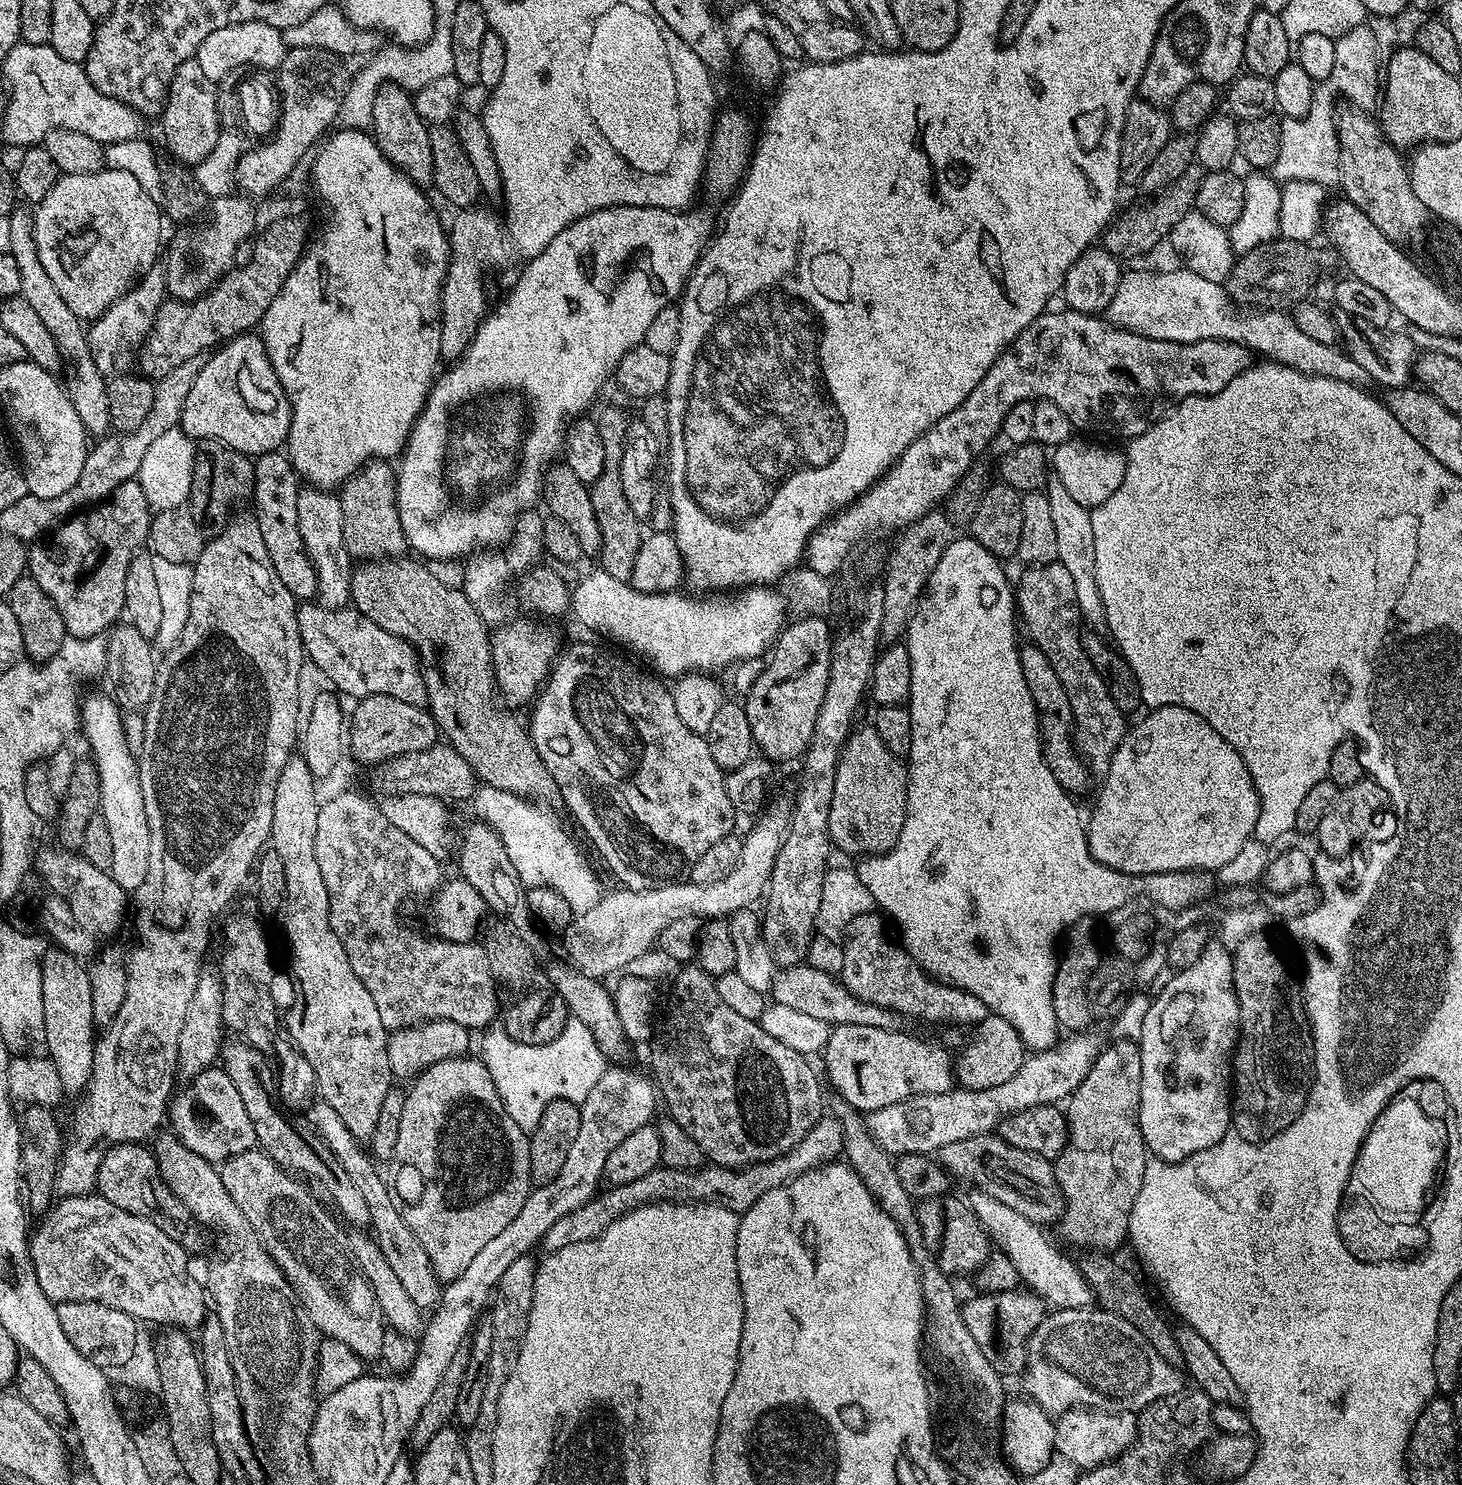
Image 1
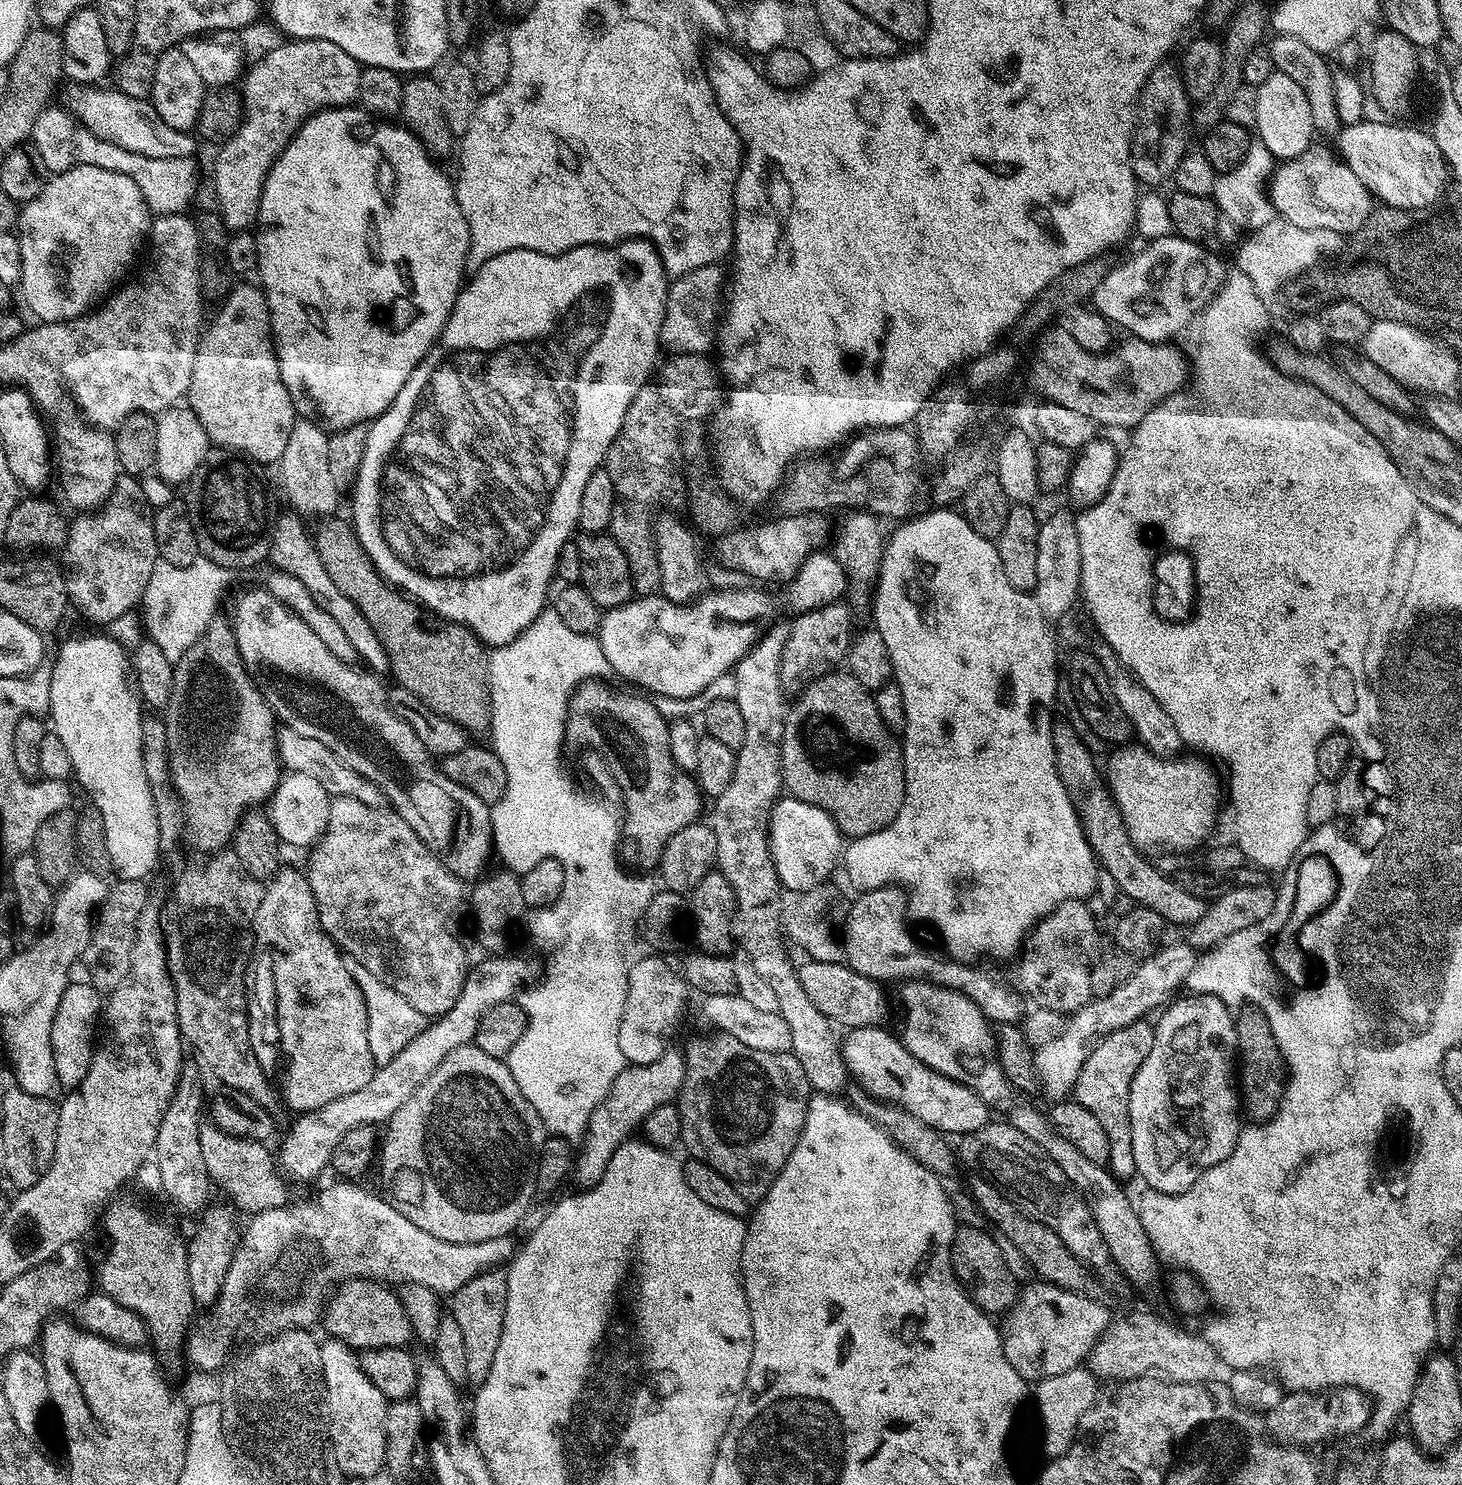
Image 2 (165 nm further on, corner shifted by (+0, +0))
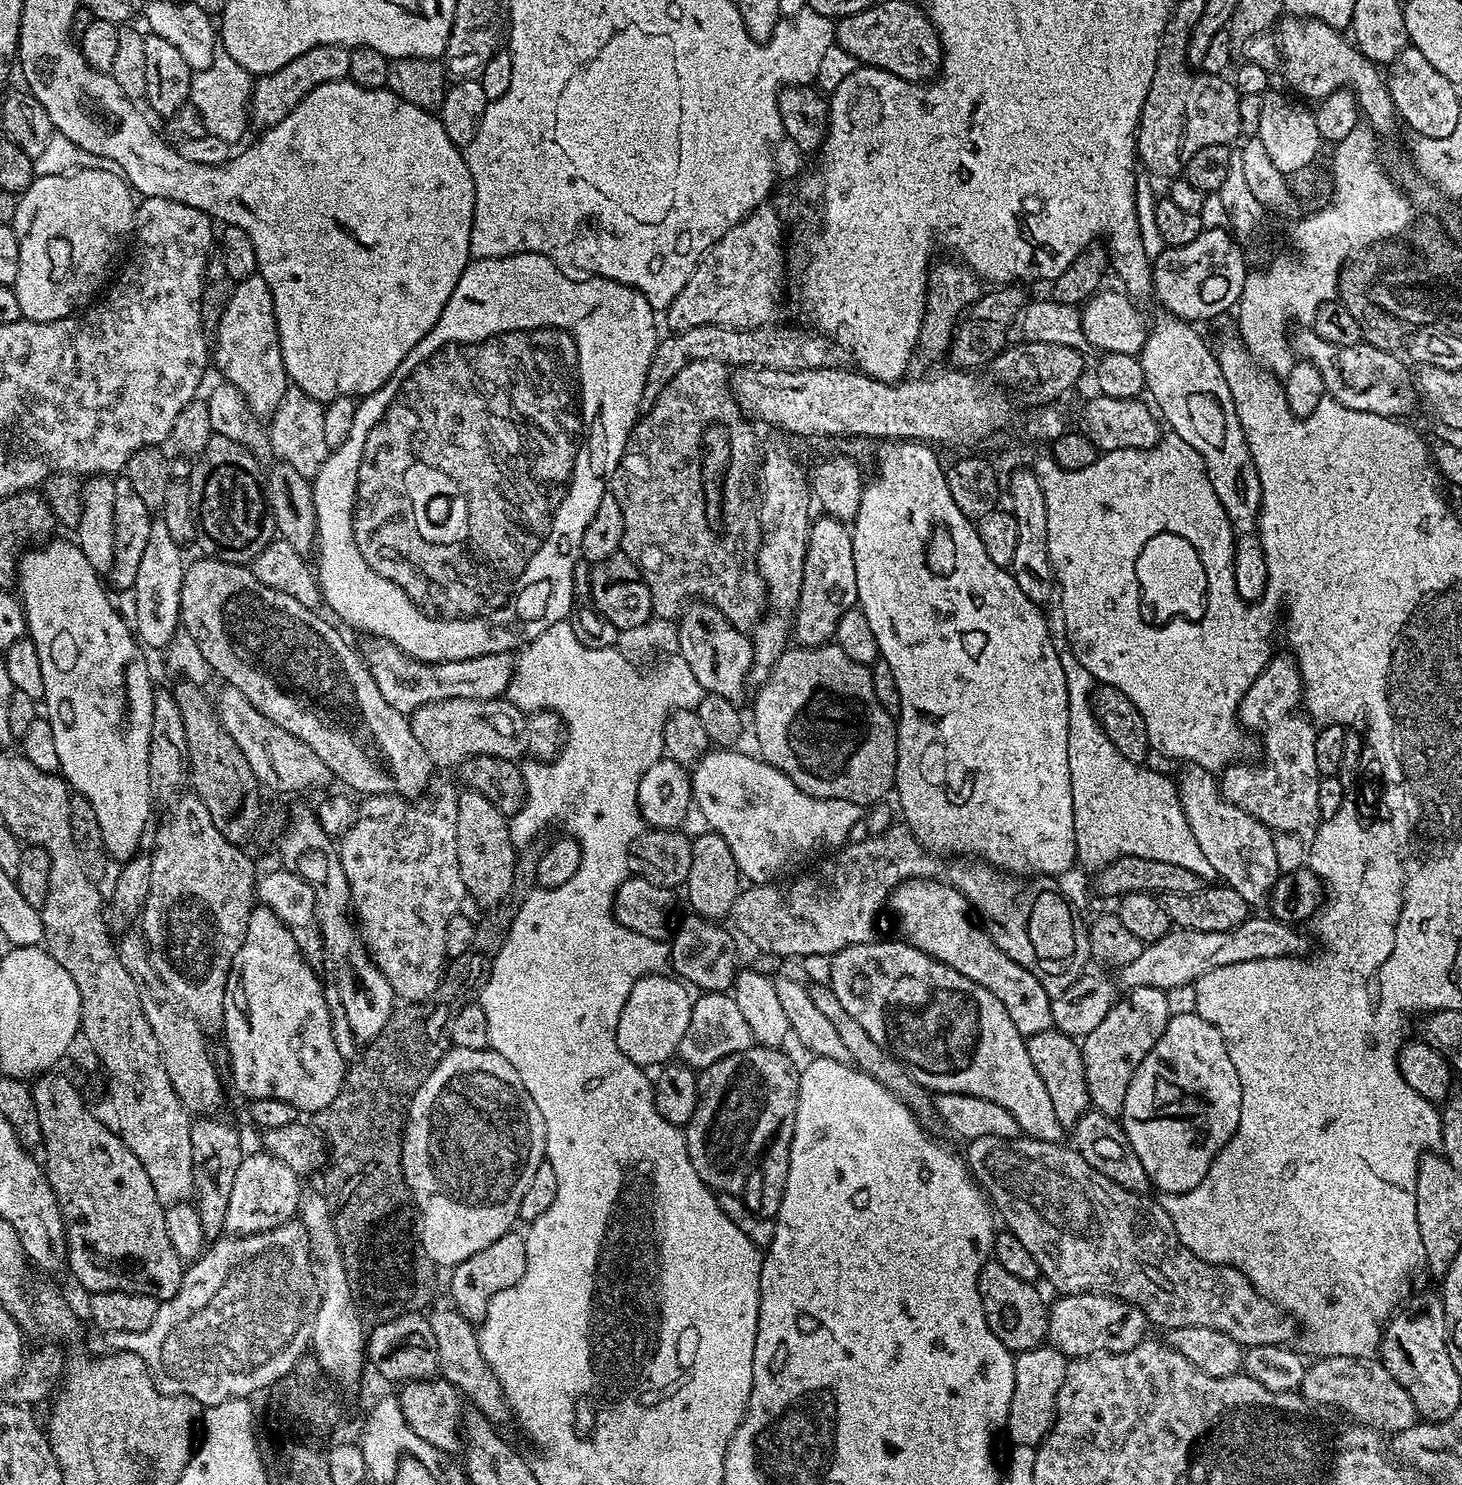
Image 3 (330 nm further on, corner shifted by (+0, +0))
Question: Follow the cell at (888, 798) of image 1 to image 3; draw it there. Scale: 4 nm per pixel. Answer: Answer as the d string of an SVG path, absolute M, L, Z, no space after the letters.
M834 642L819 644L816 648L792 646L781 654L778 662L772 667L772 674L765 684L759 685L756 701L752 704L752 720L750 716L750 728L756 731L756 744L760 747L759 755L770 766L784 772L798 790L813 796L815 800L845 800L861 806L872 804L875 800L883 798L887 792L893 791L896 783L896 729L897 721L878 702L878 694L874 694L874 682L872 681L872 669L867 664L853 662L848 655Z

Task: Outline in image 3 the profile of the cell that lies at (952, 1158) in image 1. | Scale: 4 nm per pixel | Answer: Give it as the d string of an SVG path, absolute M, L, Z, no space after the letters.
M993 1136L974 1138L967 1141L966 1144L966 1148L968 1148L966 1163L969 1172L972 1173L981 1189L997 1205L1000 1203L1012 1215L1008 1220L1008 1224L1006 1224L1007 1231L1012 1232L1014 1238L1018 1238L1018 1242L1022 1242L1022 1246L1026 1246L1026 1250L1030 1250L1030 1254L1034 1254L1034 1262L1038 1262L1043 1279L1050 1281L1056 1287L1057 1293L1098 1292L1101 1296L1117 1296L1119 1300L1125 1300L1141 1308L1144 1315L1148 1317L1155 1327L1157 1324L1158 1327L1164 1328L1163 1330L1189 1328L1190 1326L1198 1326L1206 1330L1218 1330L1222 1334L1234 1338L1234 1342L1238 1342L1245 1349L1250 1349L1254 1346L1270 1346L1271 1344L1287 1345L1289 1343L1288 1339L1295 1332L1297 1335L1298 1325L1296 1321L1287 1312L1282 1311L1272 1300L1267 1300L1252 1285L1250 1278L1246 1278L1246 1274L1242 1274L1238 1269L1232 1268L1228 1264L1208 1264L1202 1258L1195 1256L1178 1238L1170 1214L1166 1214L1166 1210L1155 1199L1144 1200L1148 1198L1145 1198L1139 1192L1127 1192L1122 1186L1118 1186L1118 1182L1114 1182L1110 1178L1103 1176L1098 1170L1094 1170L1094 1166L1090 1166L1090 1162L1086 1162L1086 1158L1082 1158L1075 1147L1064 1147L1063 1143L1051 1144L1045 1140L1029 1140L1027 1138L1011 1140L1010 1138L994 1138Z

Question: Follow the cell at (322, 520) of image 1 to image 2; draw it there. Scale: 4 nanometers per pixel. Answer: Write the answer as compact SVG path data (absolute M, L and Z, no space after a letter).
M297 419L295 426L290 430L290 442L286 442L286 450L282 454L282 458L278 461L278 469L280 468L280 476L284 479L284 492L288 495L288 500L295 511L303 514L305 517L324 516L320 518L328 518L332 511L340 504L340 492L336 489L338 485L338 477L330 470L330 458L328 457L328 441L329 433L311 419Z

